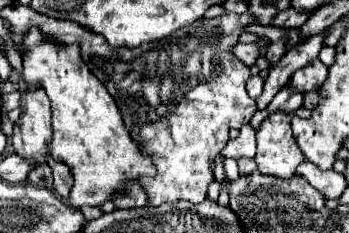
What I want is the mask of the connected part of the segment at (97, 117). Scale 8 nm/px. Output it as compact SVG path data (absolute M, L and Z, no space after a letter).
M33 27L25 37L23 77L29 87L33 87L35 81L41 81L49 95L53 127L49 153L55 161L61 161L71 169L73 187L69 201L73 207L79 209L83 205L103 205L115 195L123 195L129 181L155 175L149 155L143 155L141 145L125 129L113 97L83 63L79 45L43 41L41 31Z

